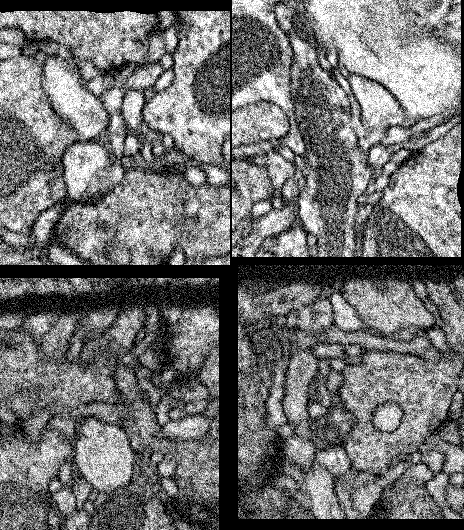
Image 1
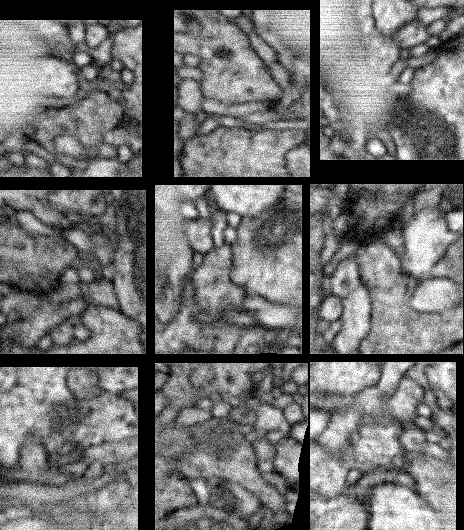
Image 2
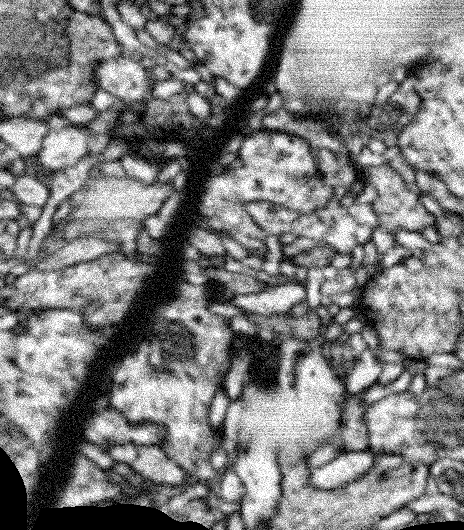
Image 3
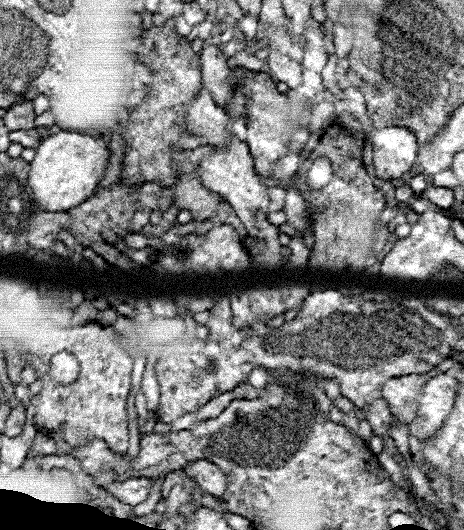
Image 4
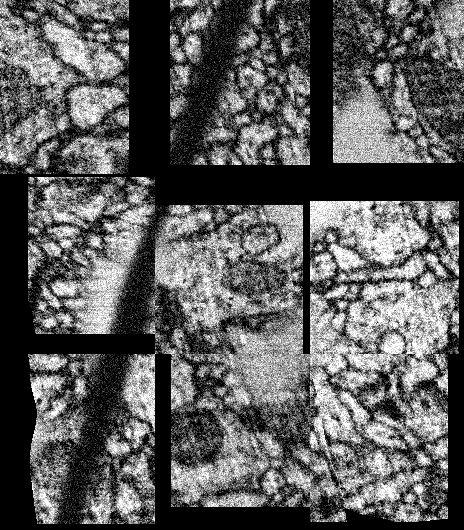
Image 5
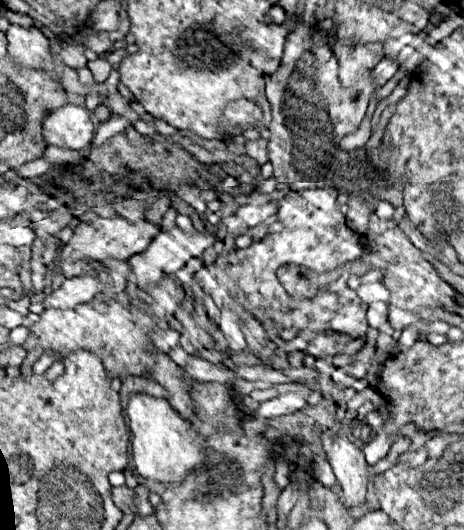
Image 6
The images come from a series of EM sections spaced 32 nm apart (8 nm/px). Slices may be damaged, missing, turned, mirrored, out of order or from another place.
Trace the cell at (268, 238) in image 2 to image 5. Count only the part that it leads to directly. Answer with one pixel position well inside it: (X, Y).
(208, 451)

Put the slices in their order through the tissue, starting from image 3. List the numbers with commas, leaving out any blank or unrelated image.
3, 6, 2, 4, 1, 5

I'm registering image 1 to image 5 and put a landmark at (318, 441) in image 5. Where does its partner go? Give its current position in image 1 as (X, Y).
(313, 506)

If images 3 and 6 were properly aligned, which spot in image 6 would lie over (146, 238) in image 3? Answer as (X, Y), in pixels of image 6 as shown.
(133, 277)

